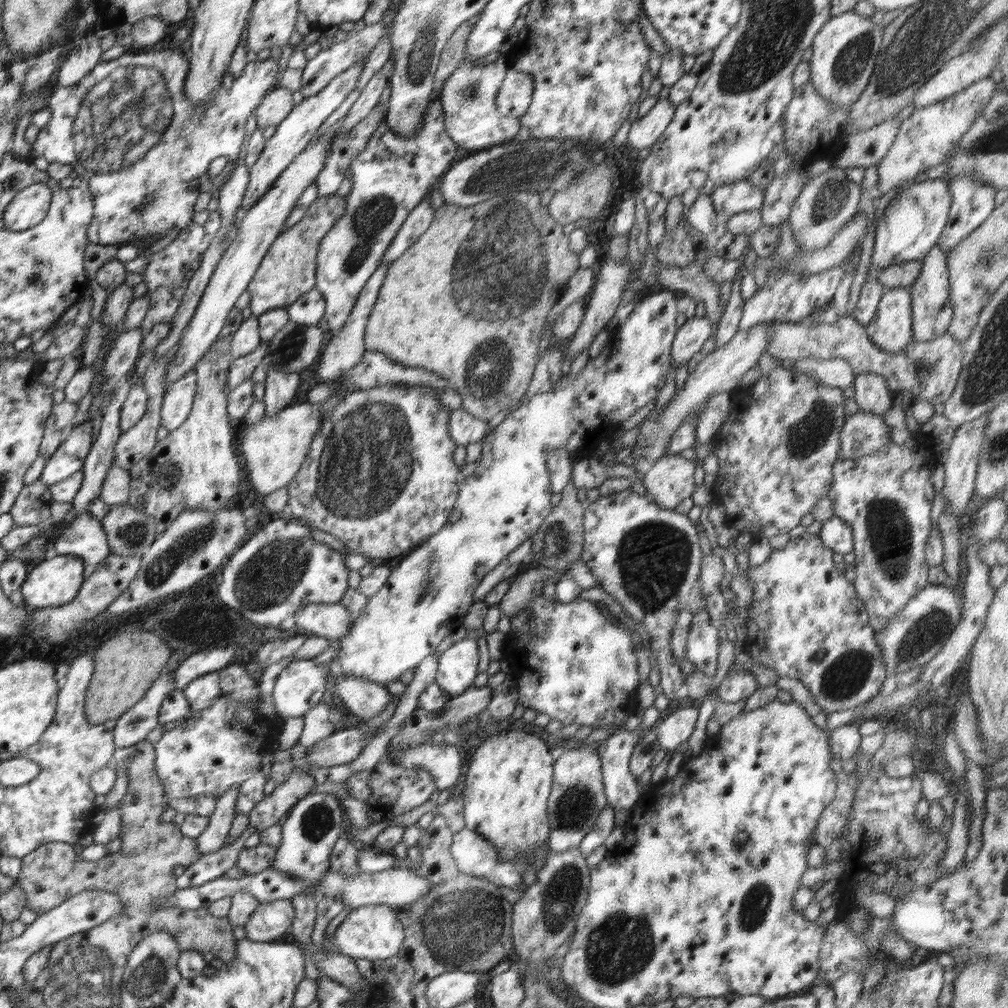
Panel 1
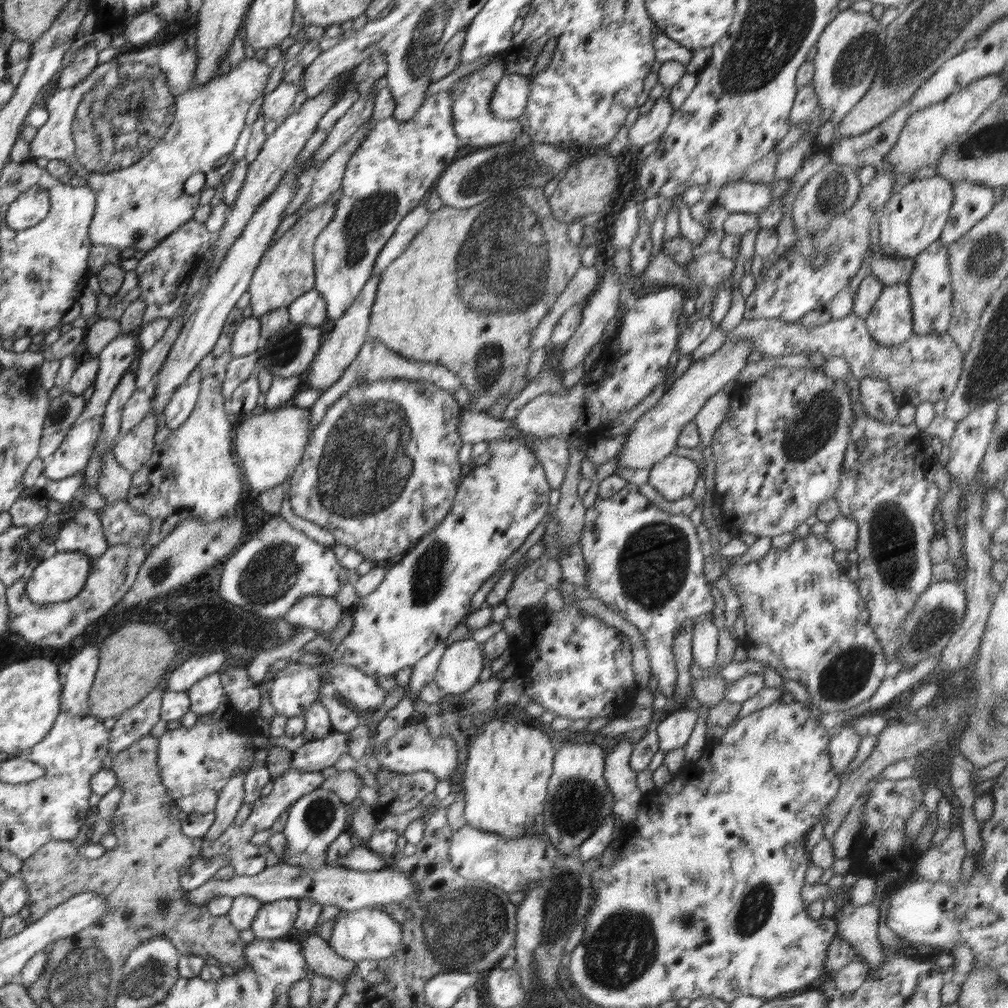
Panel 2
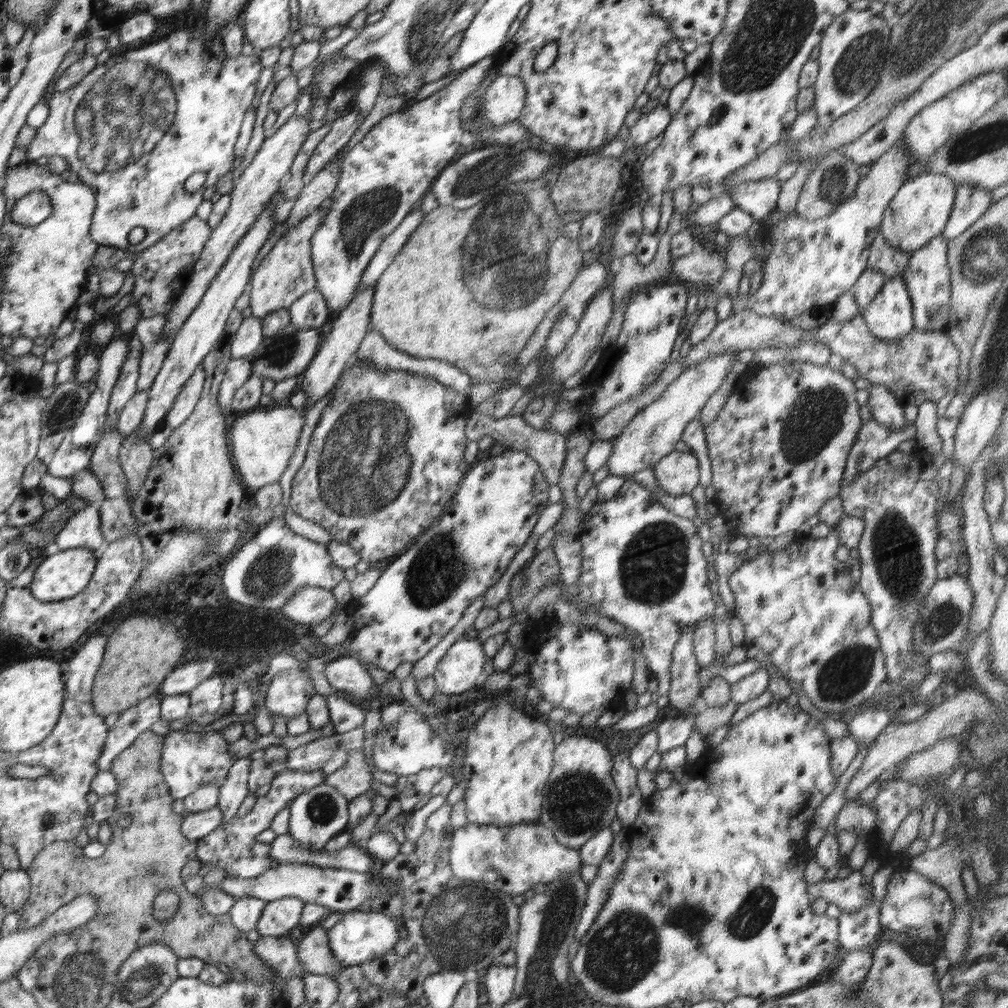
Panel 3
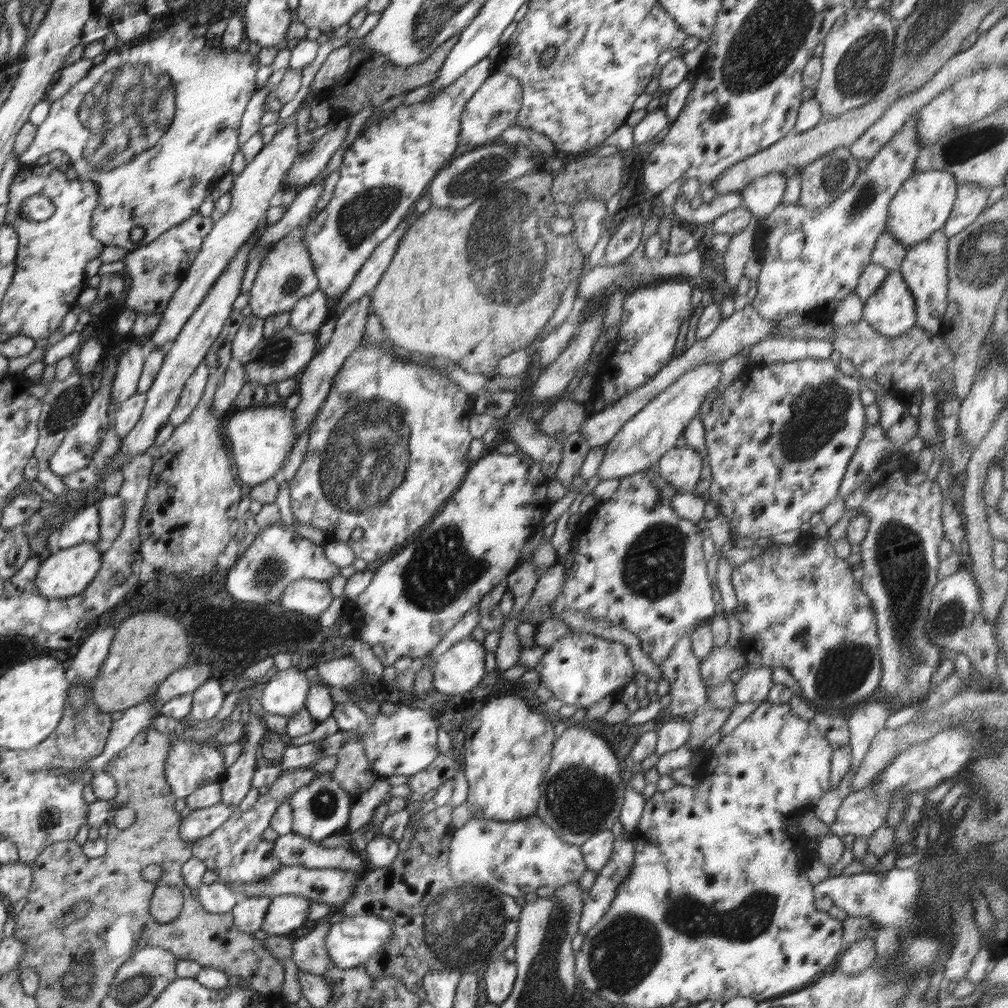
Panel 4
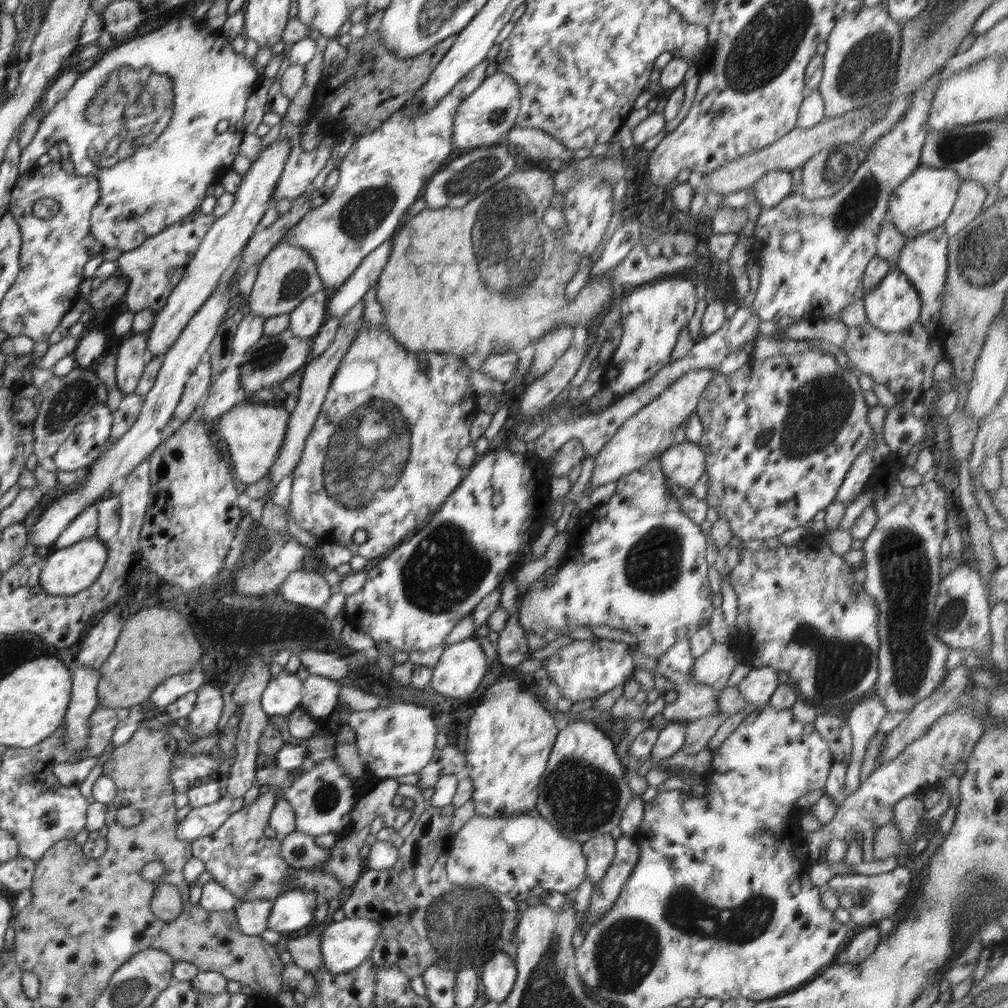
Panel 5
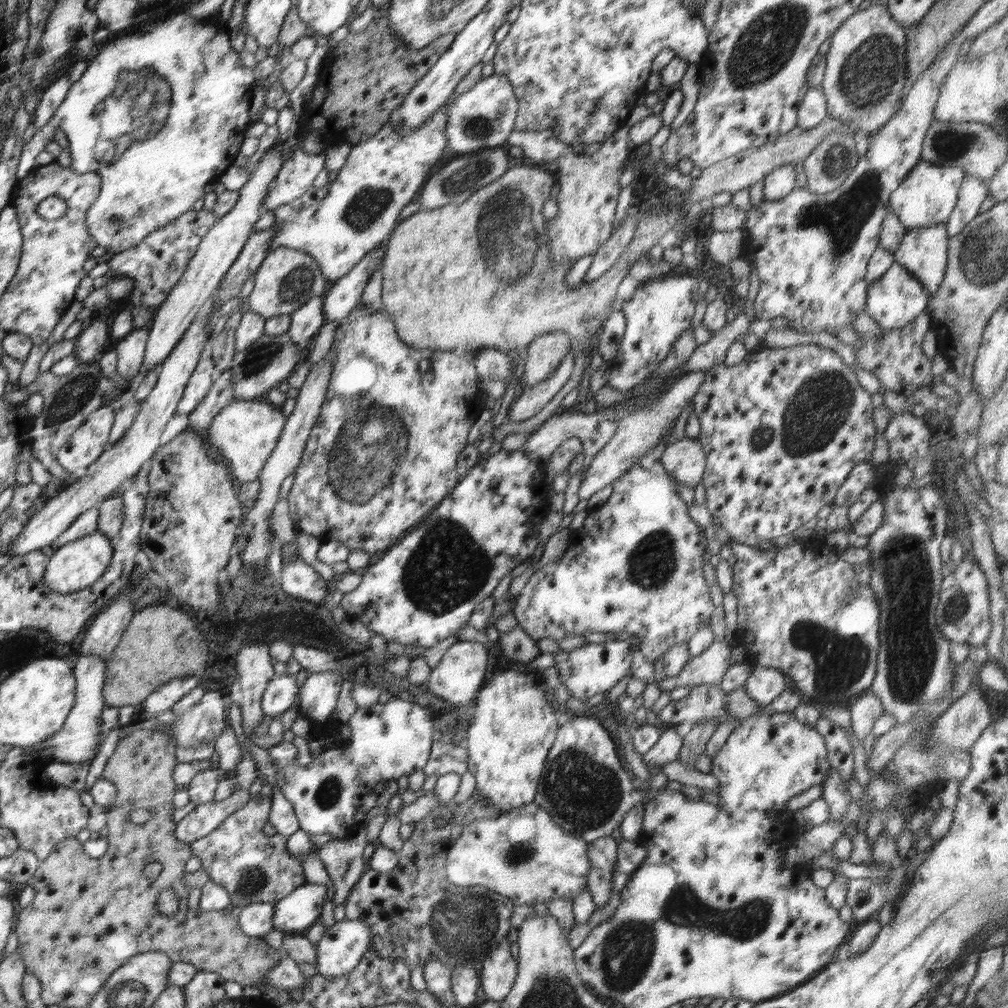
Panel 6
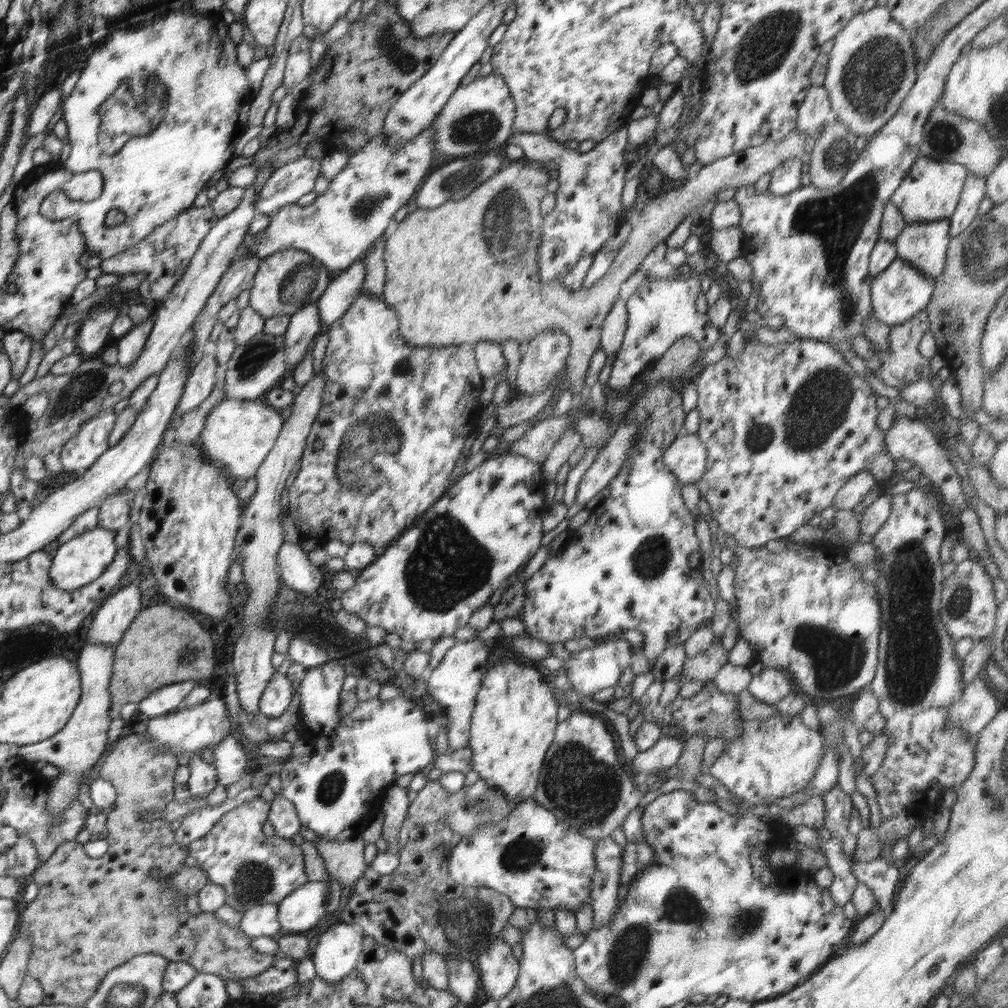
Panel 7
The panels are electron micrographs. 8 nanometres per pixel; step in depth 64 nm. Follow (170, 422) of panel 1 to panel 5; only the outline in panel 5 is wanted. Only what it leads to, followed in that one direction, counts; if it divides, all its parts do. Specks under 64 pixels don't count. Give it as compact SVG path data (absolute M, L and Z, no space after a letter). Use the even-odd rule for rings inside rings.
M206 351L202 354L198 366L194 369L188 382L185 384L182 396L173 412L173 417L176 418L176 420L186 422L192 418L201 400L205 398L209 392L209 388L211 387L210 377L210 354Z

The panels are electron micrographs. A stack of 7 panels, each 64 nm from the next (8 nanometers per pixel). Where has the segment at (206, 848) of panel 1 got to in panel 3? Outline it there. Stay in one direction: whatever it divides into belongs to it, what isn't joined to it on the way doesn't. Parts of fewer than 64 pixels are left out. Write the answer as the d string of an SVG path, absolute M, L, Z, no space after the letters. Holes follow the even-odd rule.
M239 758L230 767L227 779L219 788L218 809L222 811L221 824L226 824L236 817L240 804L249 794L247 787L251 759Z

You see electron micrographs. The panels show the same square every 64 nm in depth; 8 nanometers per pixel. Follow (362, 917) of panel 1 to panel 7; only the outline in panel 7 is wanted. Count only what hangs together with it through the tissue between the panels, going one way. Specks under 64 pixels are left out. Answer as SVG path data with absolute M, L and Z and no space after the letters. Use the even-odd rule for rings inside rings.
M340 922L322 930L318 945L310 956L317 976L334 984L354 970L363 943L361 929Z

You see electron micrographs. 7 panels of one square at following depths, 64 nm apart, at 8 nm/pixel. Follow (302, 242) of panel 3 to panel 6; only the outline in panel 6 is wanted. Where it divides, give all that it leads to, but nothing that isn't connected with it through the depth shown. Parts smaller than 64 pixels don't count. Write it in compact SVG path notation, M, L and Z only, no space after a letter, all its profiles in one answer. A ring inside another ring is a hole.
M280 247L267 253L266 258L264 258L255 273L254 288L249 296L249 310L260 314L260 316L263 316L265 319L272 318L273 316L292 314L295 310L298 310L308 298L314 298L314 296L318 296L327 289L328 282L322 276L318 263L315 261L315 258L312 258L312 255L297 248ZM296 268L310 268L310 270L312 270L312 288L310 288L308 294L300 296L300 298L294 300L294 302L282 302L282 300L280 300L282 282L284 282L284 278L286 278L288 274L292 274Z

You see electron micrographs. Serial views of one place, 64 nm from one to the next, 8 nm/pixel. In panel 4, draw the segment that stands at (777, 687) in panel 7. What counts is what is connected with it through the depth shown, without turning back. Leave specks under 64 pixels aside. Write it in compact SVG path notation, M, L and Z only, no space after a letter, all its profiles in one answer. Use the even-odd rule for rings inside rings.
M761 667L750 669L736 684L734 684L734 696L738 703L764 702L770 698L773 669Z

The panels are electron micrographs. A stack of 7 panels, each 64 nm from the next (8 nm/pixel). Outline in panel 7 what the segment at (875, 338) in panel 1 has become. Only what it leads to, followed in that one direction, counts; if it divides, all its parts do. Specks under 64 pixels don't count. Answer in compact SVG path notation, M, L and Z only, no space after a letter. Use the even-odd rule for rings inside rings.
M893 260L884 272L878 273L871 280L871 301L872 314L875 319L892 328L896 324L902 324L912 318L915 314L925 310L925 306L930 302L934 292L935 280L925 276L921 270L917 270L902 260Z

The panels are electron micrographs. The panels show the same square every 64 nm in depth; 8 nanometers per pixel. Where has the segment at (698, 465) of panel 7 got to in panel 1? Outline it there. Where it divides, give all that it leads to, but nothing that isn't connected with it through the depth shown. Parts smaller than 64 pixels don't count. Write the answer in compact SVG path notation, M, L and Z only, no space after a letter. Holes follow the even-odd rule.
M664 455L646 466L643 476L645 491L660 508L672 512L694 490L695 461L681 455Z

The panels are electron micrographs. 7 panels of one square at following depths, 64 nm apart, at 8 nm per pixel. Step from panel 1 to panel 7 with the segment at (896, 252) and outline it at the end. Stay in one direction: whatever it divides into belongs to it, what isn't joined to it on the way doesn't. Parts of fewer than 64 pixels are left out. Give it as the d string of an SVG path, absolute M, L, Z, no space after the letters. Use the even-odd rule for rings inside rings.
M920 155L903 178L900 187L892 194L890 201L899 208L906 223L949 219L957 207L968 175L968 169L963 164L940 162Z

